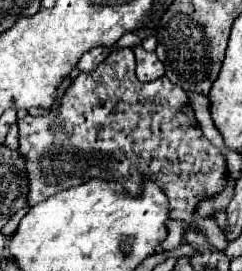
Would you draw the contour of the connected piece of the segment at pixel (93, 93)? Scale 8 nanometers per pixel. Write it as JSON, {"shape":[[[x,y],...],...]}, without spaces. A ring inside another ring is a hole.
{"shape":[[[120,48],[110,52],[110,56],[96,70],[80,72],[72,80],[72,84],[60,100],[60,106],[52,110],[48,116],[26,116],[18,120],[18,150],[26,158],[30,178],[28,206],[34,206],[46,200],[48,196],[70,186],[76,186],[88,178],[122,182],[122,186],[130,194],[140,194],[142,178],[150,178],[168,196],[170,218],[190,220],[200,200],[210,198],[224,188],[226,158],[216,146],[212,146],[202,136],[202,130],[194,118],[178,114],[178,108],[186,102],[186,92],[178,84],[170,82],[166,76],[152,82],[140,82],[134,74],[132,48]]]}

